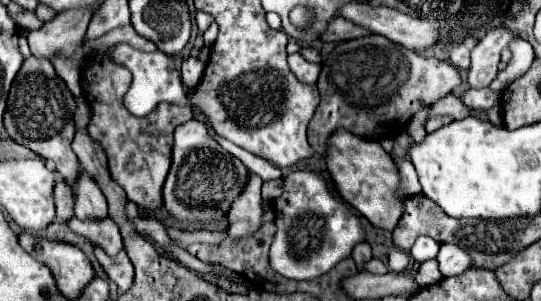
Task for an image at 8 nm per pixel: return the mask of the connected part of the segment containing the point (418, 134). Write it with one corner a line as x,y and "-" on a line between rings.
431,106
421,108
421,110
415,114
415,118
409,122
407,130
409,130
413,142
421,142
421,140
425,138
425,134
427,134
427,132
425,132
425,116
429,114
429,110
431,110

